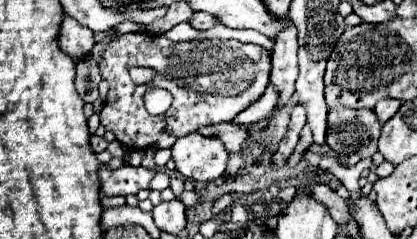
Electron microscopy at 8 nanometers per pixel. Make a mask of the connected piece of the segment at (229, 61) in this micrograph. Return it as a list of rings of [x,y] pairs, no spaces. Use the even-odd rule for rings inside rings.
[[[126,34],[112,40],[100,60],[100,76],[110,84],[104,108],[100,112],[102,126],[116,134],[116,140],[126,148],[154,146],[162,132],[176,134],[176,138],[196,132],[202,126],[230,122],[258,100],[270,78],[270,52],[256,44],[242,44],[238,40],[192,40],[172,42],[156,34]],[[150,66],[156,76],[148,84],[136,84],[128,68]],[[148,88],[164,88],[172,94],[172,106],[162,116],[152,116],[144,108],[144,94]]]

